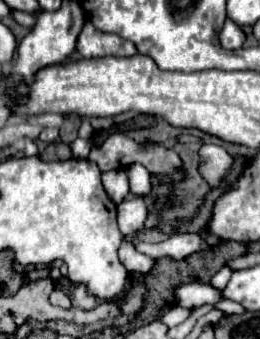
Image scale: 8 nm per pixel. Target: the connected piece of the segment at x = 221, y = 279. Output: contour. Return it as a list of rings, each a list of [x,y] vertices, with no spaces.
[[[223,266],[223,268],[221,268],[221,270],[211,278],[209,284],[215,286],[215,288],[219,288],[219,290],[223,290],[223,288],[227,286],[227,280],[229,280],[229,278],[231,278],[231,270],[229,270],[227,266]]]

